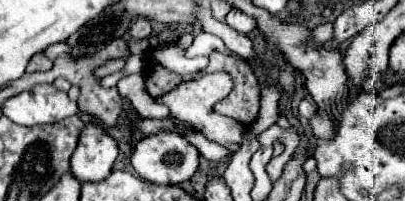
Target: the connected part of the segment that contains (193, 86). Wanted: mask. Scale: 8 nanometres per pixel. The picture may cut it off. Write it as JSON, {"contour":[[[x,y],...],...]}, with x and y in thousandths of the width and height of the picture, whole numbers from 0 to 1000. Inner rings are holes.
{"contour":[[[528,358],[528,368],[509,368],[509,378],[489,388],[489,398],[449,408],[430,448],[420,448],[410,478],[400,478],[390,498],[420,537],[420,567],[430,587],[474,617],[514,697],[538,706],[538,716],[548,716],[548,726],[558,726],[558,736],[568,736],[568,746],[583,756],[593,736],[593,706],[598,706],[598,677],[602,677],[602,637],[593,637],[583,617],[583,597],[563,597],[558,577],[543,577],[543,567],[523,557],[523,527],[538,498],[548,498],[553,478],[563,478],[573,458],[573,428],[578,428],[578,398],[573,398],[568,368],[558,368],[558,358]]]}

